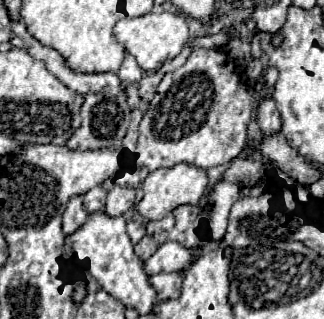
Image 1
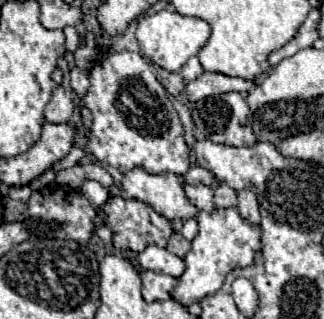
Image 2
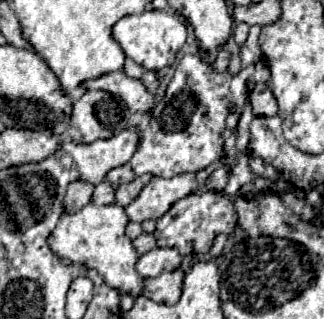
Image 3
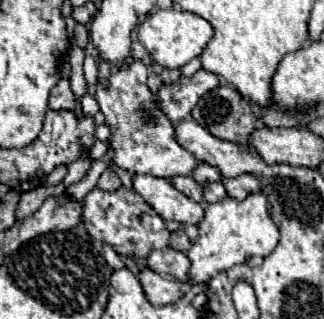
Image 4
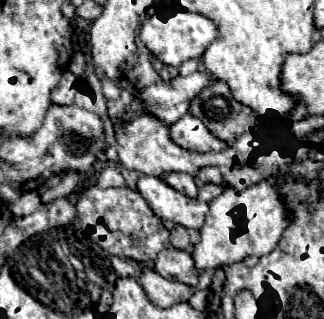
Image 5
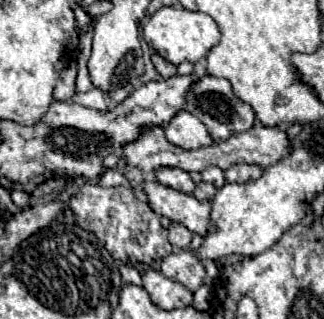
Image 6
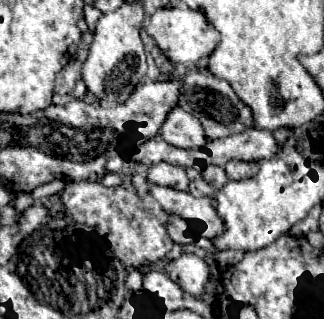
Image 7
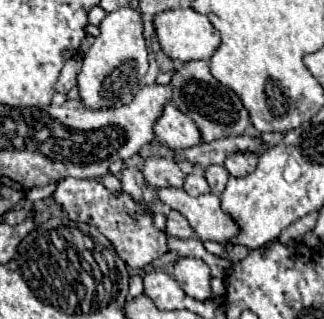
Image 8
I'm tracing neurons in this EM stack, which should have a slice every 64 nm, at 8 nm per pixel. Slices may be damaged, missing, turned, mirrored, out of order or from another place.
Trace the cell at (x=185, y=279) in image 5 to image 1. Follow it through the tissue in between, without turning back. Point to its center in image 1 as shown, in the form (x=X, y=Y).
(x=172, y=257)

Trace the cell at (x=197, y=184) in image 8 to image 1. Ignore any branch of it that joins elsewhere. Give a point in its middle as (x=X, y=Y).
(x=93, y=202)

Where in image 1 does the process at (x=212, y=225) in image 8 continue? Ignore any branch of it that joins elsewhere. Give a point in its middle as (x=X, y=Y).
(x=185, y=185)

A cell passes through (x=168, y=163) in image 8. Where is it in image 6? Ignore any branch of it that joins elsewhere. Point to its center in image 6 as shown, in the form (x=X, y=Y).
(x=174, y=178)

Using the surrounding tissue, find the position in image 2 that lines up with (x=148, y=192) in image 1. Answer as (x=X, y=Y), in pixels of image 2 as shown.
(x=175, y=192)

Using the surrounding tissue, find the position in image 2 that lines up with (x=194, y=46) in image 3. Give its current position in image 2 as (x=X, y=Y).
(x=129, y=46)

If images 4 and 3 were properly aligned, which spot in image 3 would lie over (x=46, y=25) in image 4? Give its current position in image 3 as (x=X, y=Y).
(x=277, y=25)

